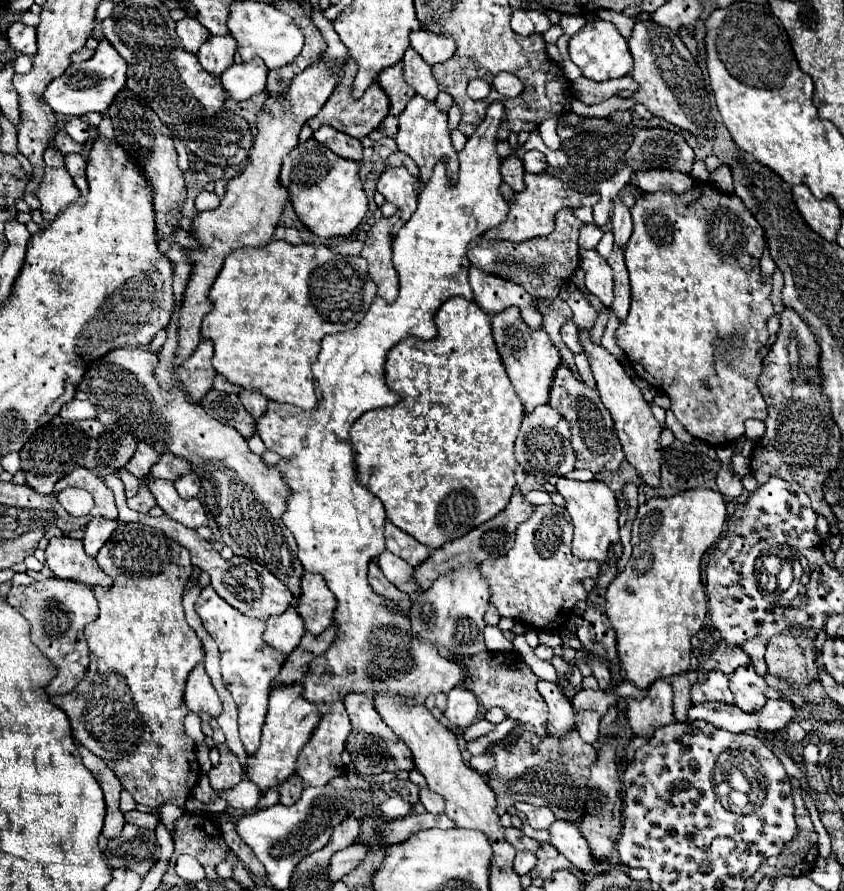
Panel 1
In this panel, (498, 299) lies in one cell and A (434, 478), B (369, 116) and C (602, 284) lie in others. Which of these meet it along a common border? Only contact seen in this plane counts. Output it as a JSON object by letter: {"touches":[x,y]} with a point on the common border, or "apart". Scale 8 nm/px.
{"A":{"touches":[482,308]},"B":"apart","C":"apart"}

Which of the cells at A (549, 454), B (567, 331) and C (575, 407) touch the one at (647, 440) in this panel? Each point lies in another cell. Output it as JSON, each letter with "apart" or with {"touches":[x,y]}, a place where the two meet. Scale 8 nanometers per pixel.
{"A":"apart","B":{"touches":[579,341]},"C":{"touches":[612,421]}}

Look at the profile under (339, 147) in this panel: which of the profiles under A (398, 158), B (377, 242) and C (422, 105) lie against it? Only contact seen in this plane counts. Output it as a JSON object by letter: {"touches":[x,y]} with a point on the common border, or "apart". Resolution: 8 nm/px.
{"A":"apart","B":"apart","C":"apart"}

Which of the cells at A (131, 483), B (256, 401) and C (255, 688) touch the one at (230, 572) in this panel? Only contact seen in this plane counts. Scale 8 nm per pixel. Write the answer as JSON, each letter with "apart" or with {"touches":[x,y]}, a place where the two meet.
{"A":{"touches":[123,485]},"B":"apart","C":{"touches":[235,607]}}

